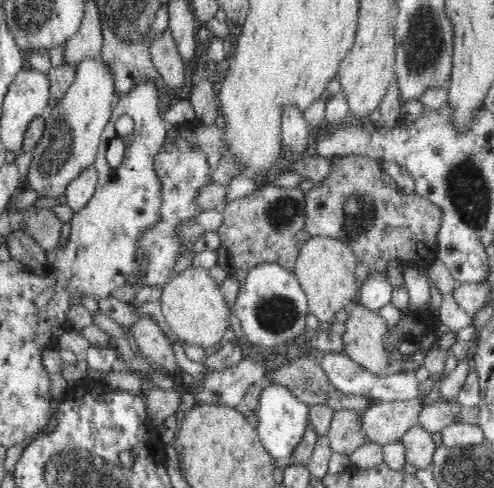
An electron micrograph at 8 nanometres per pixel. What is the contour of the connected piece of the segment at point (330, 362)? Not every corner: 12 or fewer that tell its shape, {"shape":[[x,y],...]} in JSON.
{"shape":[[343,353],[317,356],[346,396],[379,401],[420,399],[414,372],[380,377]]}

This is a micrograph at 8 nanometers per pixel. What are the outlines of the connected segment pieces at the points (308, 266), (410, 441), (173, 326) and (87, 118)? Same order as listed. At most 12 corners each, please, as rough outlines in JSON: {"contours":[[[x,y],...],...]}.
{"contours":[[[310,236],[294,273],[309,312],[332,325],[358,297],[346,239]],[[415,424],[403,434],[407,462],[429,468],[437,450],[431,433]],[[209,270],[163,286],[162,316],[183,344],[212,348],[229,308]],[[85,57],[31,150],[28,184],[57,198],[94,165],[111,118],[110,64]]]}

